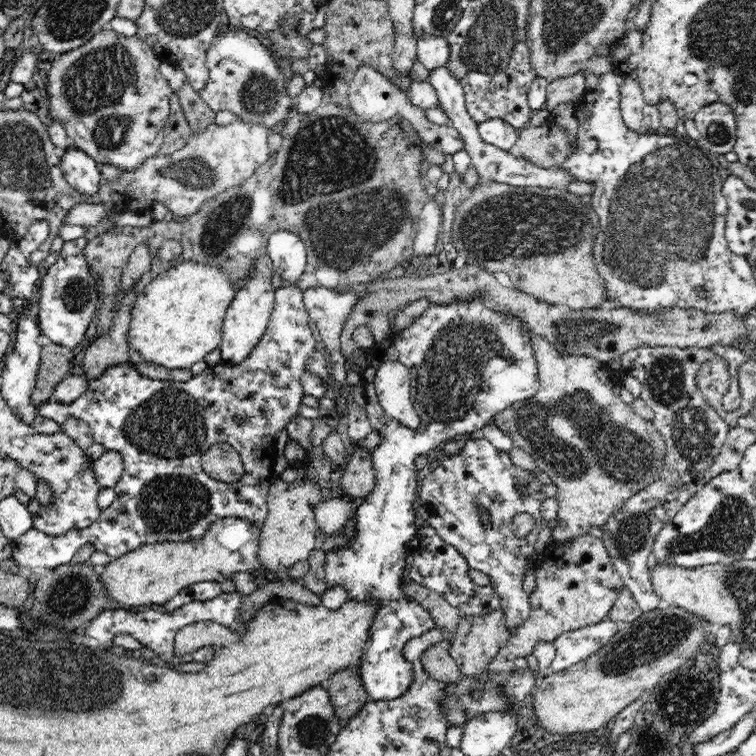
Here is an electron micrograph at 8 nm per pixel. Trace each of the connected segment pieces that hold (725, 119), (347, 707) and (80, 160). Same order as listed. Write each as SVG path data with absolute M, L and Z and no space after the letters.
M722 101L705 104L696 113L695 124L700 131L698 142L704 151L725 154L736 146L737 124L732 107Z
M359 666L339 670L323 684L325 690L330 693L334 714L341 721L342 728L370 700L360 680Z
M73 146L60 158L60 165L68 184L86 196L94 196L104 181L98 163L86 152Z

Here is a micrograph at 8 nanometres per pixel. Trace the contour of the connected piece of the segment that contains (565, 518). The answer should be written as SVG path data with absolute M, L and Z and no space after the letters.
M532 334L530 341L540 388L526 402L515 403L496 414L492 424L512 439L513 447L522 448L530 454L538 470L546 472L552 484L558 487L555 498L559 523L551 529L551 535L552 543L564 544L576 540L576 536L588 534L594 526L603 530L614 510L622 508L626 500L660 480L666 445L653 422L637 415L632 404L626 404L620 399L622 386L613 366L588 356L564 354L543 336Z

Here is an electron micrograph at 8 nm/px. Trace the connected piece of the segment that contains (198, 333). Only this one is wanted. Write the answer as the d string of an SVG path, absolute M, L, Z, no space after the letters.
M194 261L178 263L156 278L148 279L143 292L134 298L132 322L127 334L127 342L135 359L169 369L190 368L191 365L204 361L208 354L221 345L223 320L236 294L235 282L229 280L222 267L212 267Z

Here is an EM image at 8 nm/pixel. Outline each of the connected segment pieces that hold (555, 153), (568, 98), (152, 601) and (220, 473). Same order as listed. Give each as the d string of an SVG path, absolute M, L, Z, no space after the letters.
M558 123L554 124L554 128L550 128L550 124L527 124L507 151L540 168L557 168L569 156L569 138L566 138L566 129L558 126Z
M582 72L549 82L546 89L545 109L550 112L560 104L576 104L579 98L588 90L585 82L586 76L583 76Z
M236 517L215 520L198 539L181 543L152 543L112 559L99 570L106 594L114 598L118 608L138 610L152 605L163 605L182 588L199 582L222 583L235 572L257 570L274 581L280 576L260 565L257 550L261 527Z
M228 442L205 447L201 463L208 475L226 483L238 481L245 471L239 452Z

